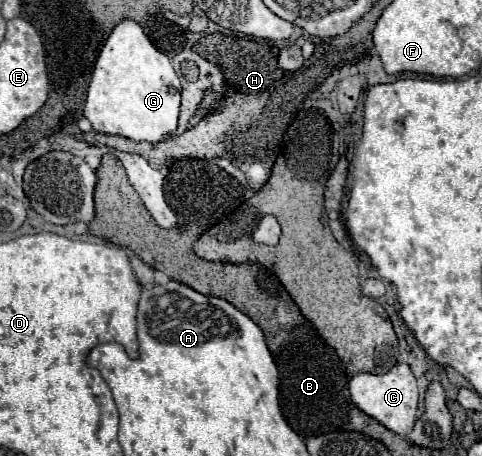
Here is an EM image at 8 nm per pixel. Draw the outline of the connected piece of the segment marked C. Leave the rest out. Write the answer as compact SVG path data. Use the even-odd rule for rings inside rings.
M406 364L394 366L392 370L388 370L382 376L376 374L356 374L350 384L350 398L352 402L366 412L368 416L372 416L374 420L378 420L382 426L386 426L388 430L400 434L400 436L408 436L414 422L416 422L416 408L418 408L418 386L416 386L416 378L410 372L410 368Z

